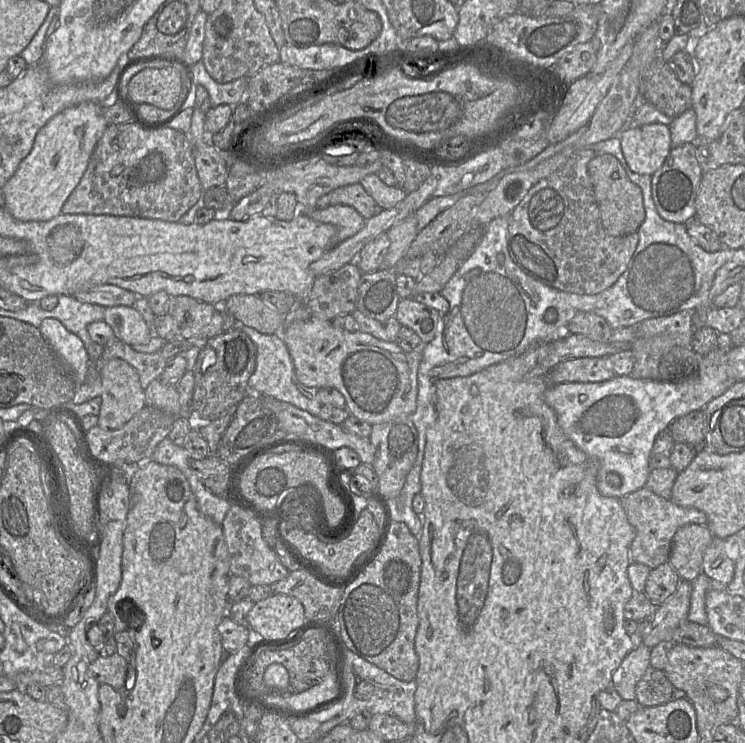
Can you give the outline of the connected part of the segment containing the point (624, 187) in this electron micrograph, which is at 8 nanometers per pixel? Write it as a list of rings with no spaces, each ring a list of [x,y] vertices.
[[[596,154],[588,163],[596,201],[605,232],[621,237],[638,231],[645,219],[642,190],[627,176],[620,162],[611,154]]]

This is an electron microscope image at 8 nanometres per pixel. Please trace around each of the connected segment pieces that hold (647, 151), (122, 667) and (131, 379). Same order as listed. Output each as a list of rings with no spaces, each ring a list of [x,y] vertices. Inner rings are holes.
[[[661,123],[628,124],[619,137],[626,163],[638,174],[652,176],[662,167],[672,148],[669,127]]]
[[[118,653],[109,657],[98,657],[90,665],[90,672],[99,685],[107,684],[115,690],[126,689],[127,679],[131,680],[131,666]]]
[[[113,358],[101,370],[102,391],[98,426],[117,430],[146,406],[137,371],[125,360]]]

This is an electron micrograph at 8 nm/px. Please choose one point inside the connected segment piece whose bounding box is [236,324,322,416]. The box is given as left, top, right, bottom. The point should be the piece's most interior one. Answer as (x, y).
(274, 375)

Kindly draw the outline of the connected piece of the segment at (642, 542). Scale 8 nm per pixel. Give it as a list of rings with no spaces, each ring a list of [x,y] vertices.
[[[647,486],[634,491],[622,500],[628,521],[636,530],[636,537],[630,546],[632,562],[644,564],[651,570],[668,562],[673,538],[679,528],[688,524],[707,525],[707,515],[696,508],[686,508],[665,499]]]

